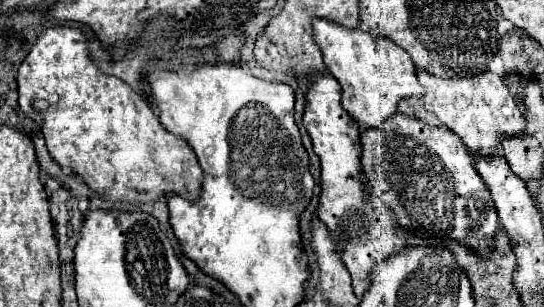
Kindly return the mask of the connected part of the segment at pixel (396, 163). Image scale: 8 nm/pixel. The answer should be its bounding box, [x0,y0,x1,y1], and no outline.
[361,114,499,254]

